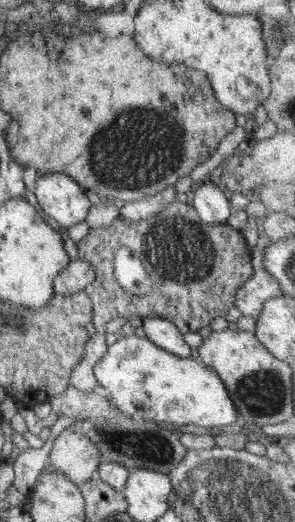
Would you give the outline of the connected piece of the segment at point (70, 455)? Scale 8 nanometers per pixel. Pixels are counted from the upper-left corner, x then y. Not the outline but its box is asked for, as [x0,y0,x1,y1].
[47,424,101,486]

